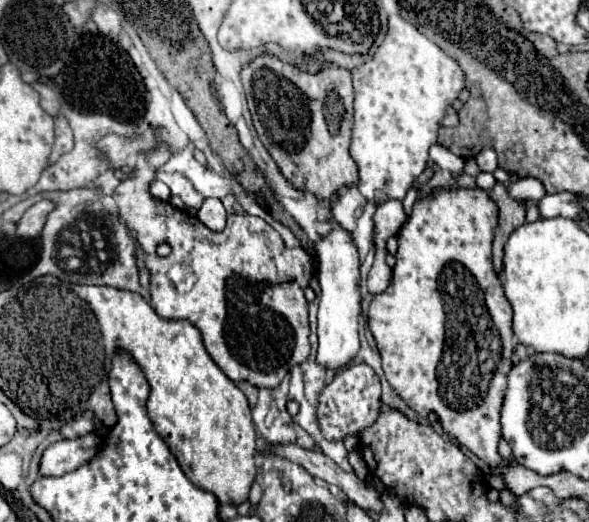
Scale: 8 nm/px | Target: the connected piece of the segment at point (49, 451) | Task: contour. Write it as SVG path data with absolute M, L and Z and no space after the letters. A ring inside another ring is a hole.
M90 433L86 437L76 437L76 439L62 439L56 441L54 445L46 447L40 459L40 475L48 477L60 477L64 473L70 473L78 469L80 465L88 463L100 449L100 439L98 435Z

